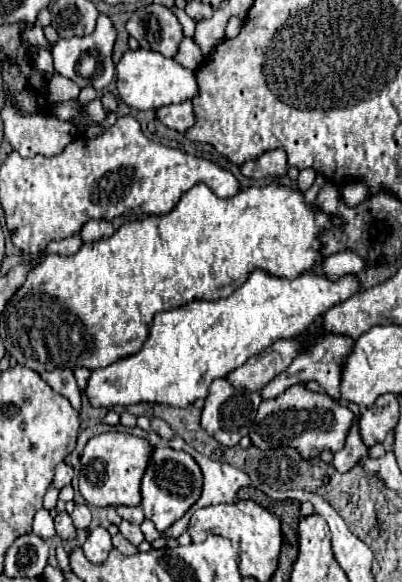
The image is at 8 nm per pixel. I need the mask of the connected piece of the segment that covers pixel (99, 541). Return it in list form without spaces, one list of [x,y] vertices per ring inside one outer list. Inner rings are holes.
[[[96,527],[94,531],[90,531],[90,535],[88,535],[86,543],[84,543],[84,555],[92,563],[106,561],[110,549],[112,549],[112,541],[110,541],[110,533],[106,529]]]

